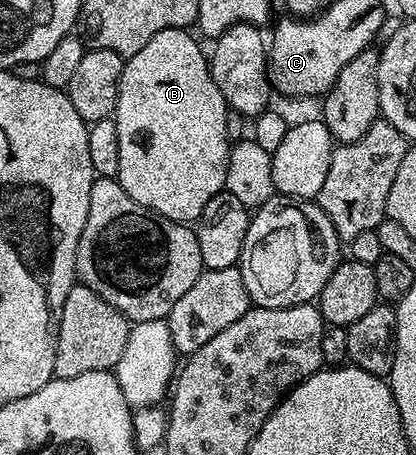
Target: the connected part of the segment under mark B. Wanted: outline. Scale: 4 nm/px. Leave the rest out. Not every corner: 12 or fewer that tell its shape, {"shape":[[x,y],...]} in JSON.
{"shape":[[201,41],[125,59],[114,179],[186,225],[224,191],[230,109]]}

